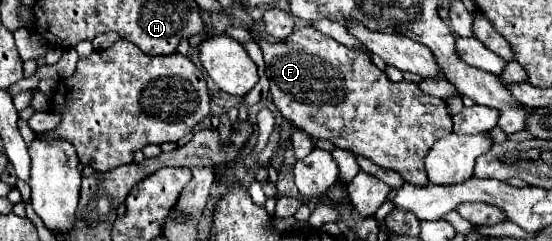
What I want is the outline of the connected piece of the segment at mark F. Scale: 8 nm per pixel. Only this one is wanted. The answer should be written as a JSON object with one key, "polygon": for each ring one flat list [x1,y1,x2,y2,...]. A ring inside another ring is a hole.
{"polygon":[[314,26,294,30,282,42,266,42,254,30,248,32,264,54,272,102,292,126,304,130,314,140,328,140,336,148,348,150,382,168,394,170,414,186,428,186,428,178,424,174,426,150,430,150,438,138,452,132,452,118,446,112,446,102,442,98,420,92,416,82,390,82,390,78,364,52,338,44,334,38,324,36]]}

